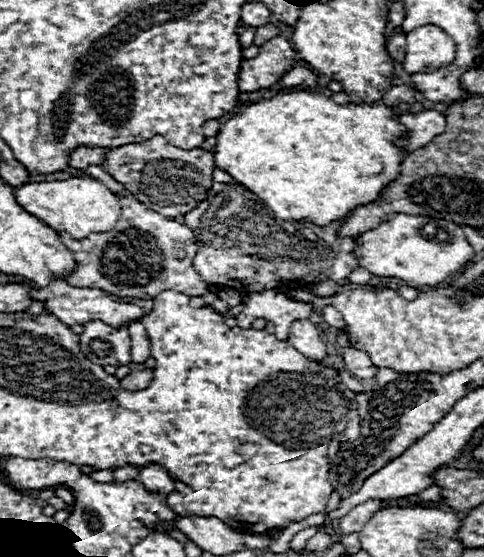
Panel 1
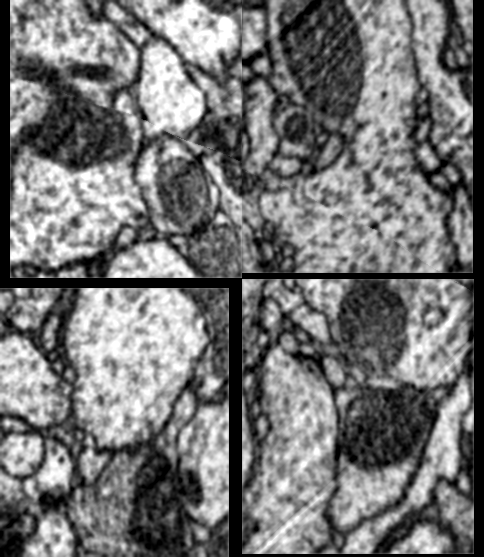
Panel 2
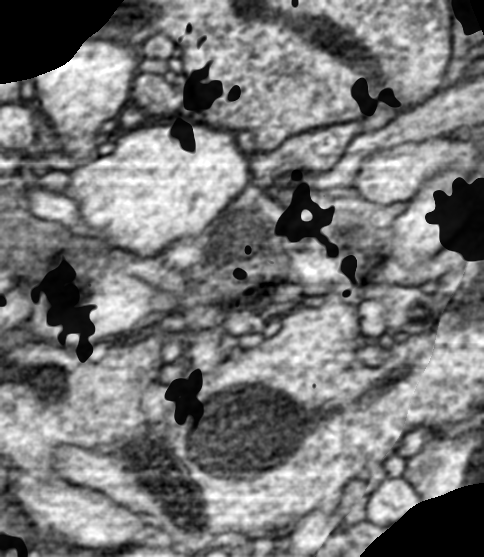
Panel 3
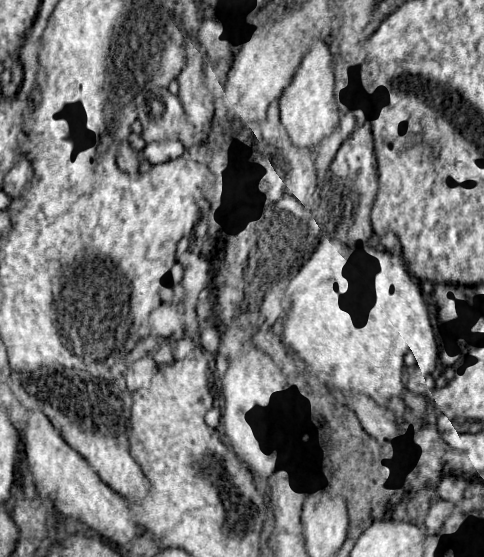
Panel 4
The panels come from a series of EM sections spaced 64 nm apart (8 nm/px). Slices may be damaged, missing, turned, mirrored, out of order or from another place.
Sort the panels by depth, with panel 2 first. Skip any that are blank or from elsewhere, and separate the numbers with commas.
2, 1, 4, 3

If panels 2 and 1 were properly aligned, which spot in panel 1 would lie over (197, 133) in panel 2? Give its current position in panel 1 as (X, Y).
(116, 227)

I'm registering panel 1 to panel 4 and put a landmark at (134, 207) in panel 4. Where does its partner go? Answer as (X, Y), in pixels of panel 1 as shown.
(192, 371)

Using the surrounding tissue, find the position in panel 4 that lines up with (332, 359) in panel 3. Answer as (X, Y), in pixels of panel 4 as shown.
(137, 201)

